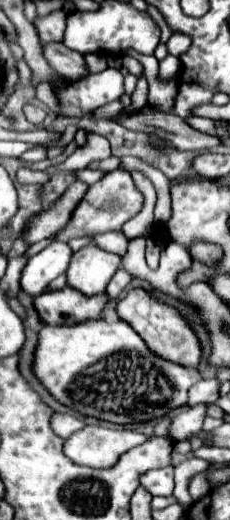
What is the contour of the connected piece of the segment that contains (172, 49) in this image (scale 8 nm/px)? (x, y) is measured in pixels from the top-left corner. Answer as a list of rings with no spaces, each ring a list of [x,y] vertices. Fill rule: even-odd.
[[[173,34],[169,38],[169,42],[167,42],[167,52],[171,56],[177,56],[179,58],[179,56],[183,56],[189,50],[189,46],[191,46],[191,40],[185,38],[185,34]]]

